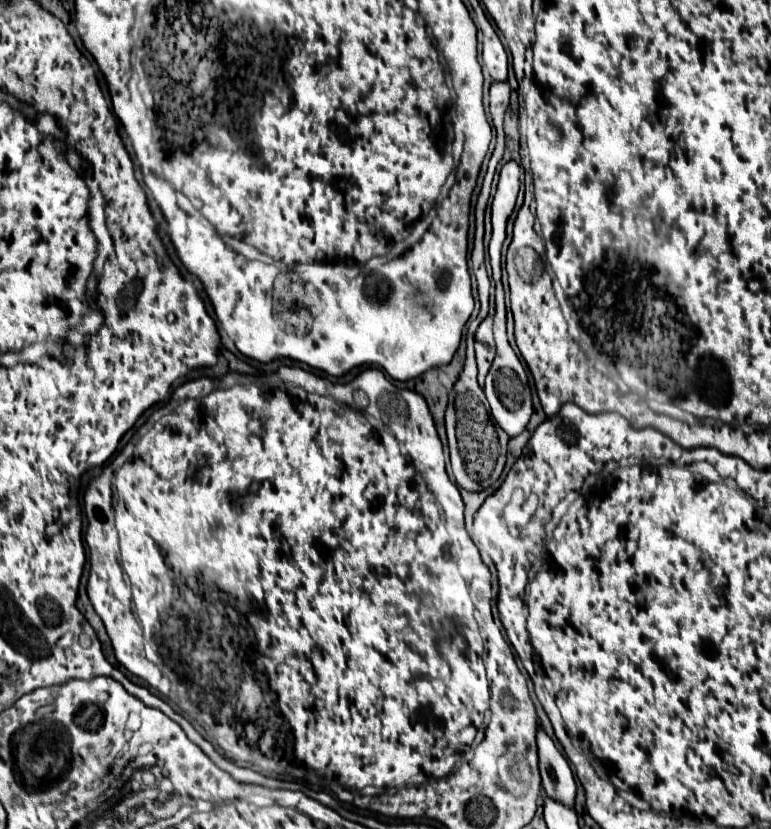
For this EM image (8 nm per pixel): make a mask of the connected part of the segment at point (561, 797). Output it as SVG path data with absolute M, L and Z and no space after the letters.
M538 728L538 732L536 732L536 744L538 744L540 776L542 776L542 786L544 786L546 794L562 804L574 806L576 782L574 782L570 764L558 752L554 742L542 728Z

